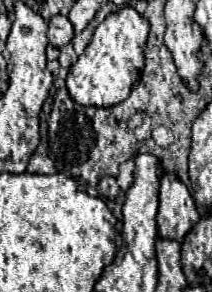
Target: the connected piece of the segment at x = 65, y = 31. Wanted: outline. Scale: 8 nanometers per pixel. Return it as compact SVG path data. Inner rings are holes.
M53 16L49 20L49 32L47 32L49 44L55 48L63 48L73 38L73 26L65 16Z

